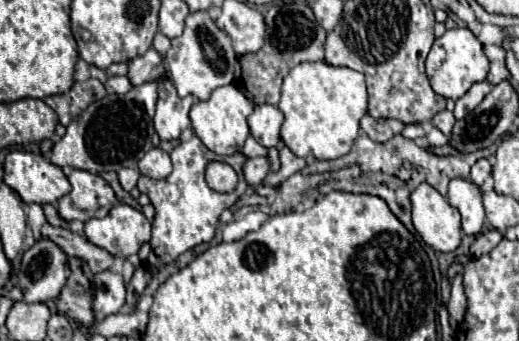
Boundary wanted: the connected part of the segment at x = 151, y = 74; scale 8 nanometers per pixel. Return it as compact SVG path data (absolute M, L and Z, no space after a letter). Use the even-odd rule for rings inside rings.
M152 47L144 55L130 61L128 79L130 79L132 85L142 85L142 83L148 83L148 81L156 81L156 79L162 79L164 75L166 75L164 59Z

